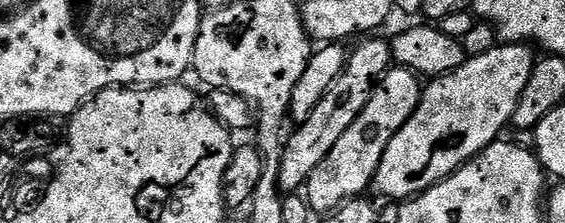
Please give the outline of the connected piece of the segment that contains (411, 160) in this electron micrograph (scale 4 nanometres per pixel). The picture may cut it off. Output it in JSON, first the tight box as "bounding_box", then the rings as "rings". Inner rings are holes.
{"bounding_box":[373,42,536,202],"rings":[[[503,42],[485,54],[464,59],[463,65],[457,71],[447,76],[434,77],[424,87],[423,97],[409,122],[405,122],[405,126],[401,126],[401,130],[397,130],[397,134],[389,142],[373,181],[374,191],[379,191],[391,200],[406,202],[446,180],[475,156],[480,156],[491,144],[496,143],[502,137],[499,135],[502,134],[503,127],[514,121],[517,102],[521,94],[525,94],[525,86],[529,86],[529,78],[535,69],[536,57],[531,56],[527,48],[530,47],[523,42]]]}

